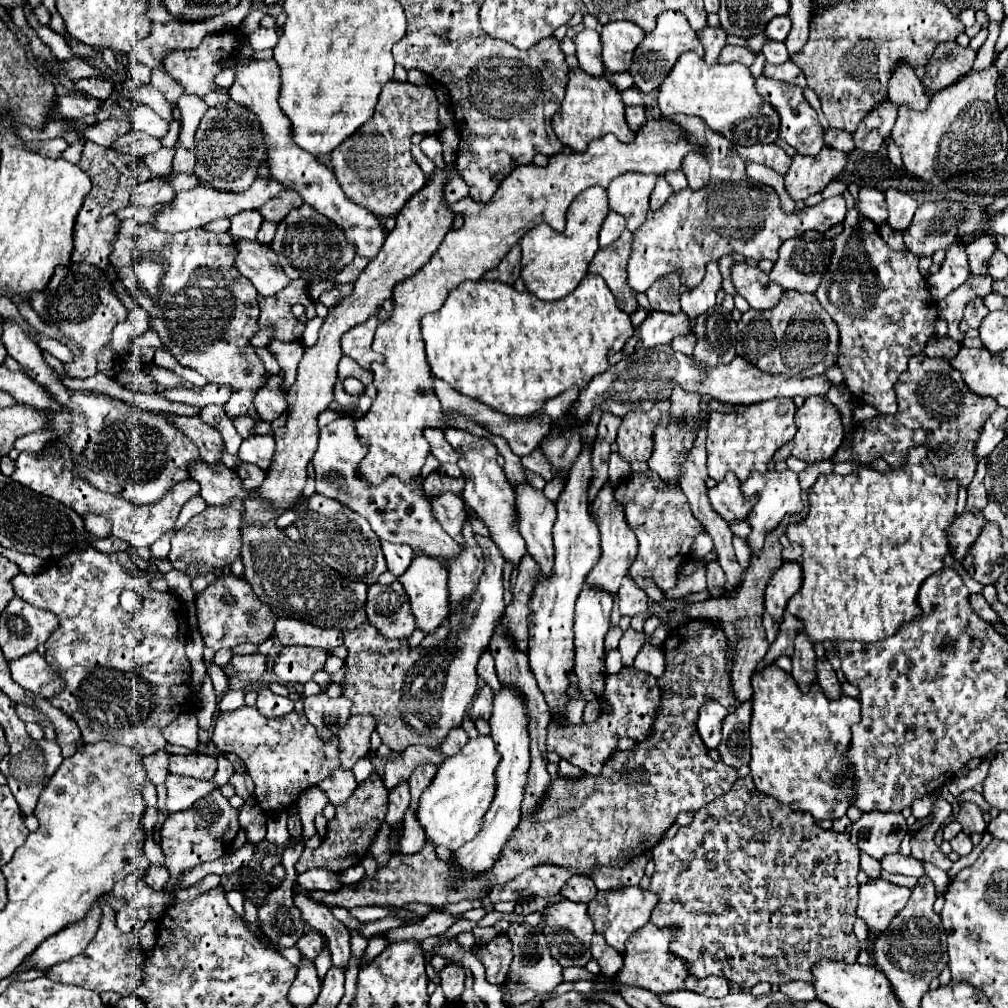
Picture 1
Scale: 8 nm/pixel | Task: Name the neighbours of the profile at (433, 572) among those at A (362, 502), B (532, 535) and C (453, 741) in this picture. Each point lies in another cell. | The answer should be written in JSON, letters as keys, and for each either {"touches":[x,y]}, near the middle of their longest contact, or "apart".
{"A":{"touches":[428,555]},"B":"apart","C":"apart"}

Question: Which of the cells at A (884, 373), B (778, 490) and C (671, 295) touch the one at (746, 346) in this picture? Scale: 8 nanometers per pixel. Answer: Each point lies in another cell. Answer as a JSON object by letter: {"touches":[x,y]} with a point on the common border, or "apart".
{"A":{"touches":[833,321]},"B":"apart","C":"apart"}

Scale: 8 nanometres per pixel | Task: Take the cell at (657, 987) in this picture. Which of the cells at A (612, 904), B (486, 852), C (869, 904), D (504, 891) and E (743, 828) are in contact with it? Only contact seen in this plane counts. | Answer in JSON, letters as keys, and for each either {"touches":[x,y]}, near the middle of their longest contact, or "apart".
{"A":{"touches":[633,933]},"B":"apart","C":"apart","D":"apart","E":{"touches":[671,942]}}

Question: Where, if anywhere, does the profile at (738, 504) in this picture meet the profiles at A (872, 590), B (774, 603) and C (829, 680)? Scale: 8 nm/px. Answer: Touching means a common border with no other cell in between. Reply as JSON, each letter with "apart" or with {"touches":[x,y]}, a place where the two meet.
{"A":"apart","B":"apart","C":"apart"}

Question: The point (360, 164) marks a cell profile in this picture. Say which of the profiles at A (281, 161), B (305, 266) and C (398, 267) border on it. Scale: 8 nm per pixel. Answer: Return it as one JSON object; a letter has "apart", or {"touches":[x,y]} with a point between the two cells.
{"A":{"touches":[349,197]},"B":"apart","C":{"touches":[411,197]}}

